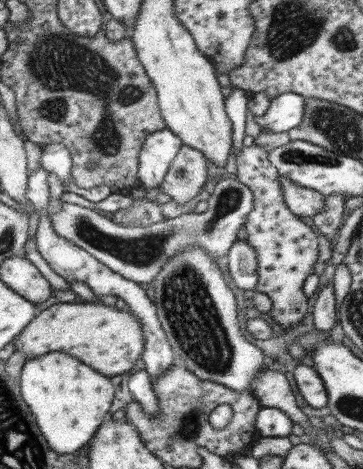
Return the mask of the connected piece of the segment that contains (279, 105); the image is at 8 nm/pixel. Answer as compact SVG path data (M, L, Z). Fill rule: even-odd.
M286 92L277 98L271 99L264 115L253 115L253 120L259 127L268 127L269 131L273 133L289 132L304 122L305 109L306 97L296 92Z

